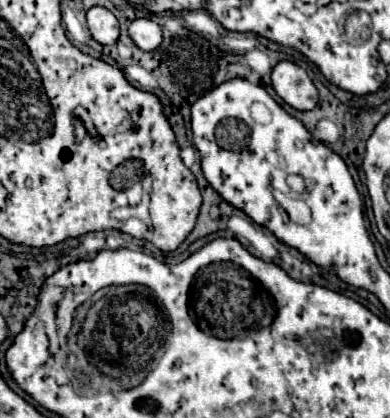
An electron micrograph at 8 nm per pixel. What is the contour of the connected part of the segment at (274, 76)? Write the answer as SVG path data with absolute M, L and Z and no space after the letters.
M279 62L271 72L271 84L277 96L281 96L285 104L295 110L313 110L317 104L317 88L307 72L293 62Z

